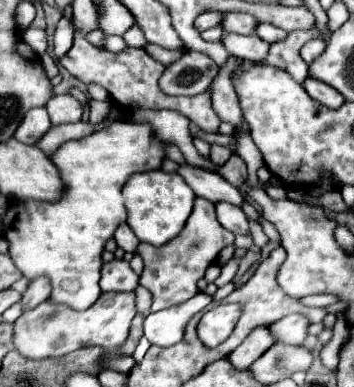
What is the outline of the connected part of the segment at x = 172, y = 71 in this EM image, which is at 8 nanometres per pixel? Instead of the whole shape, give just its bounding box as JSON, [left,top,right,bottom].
[160,52,218,96]

